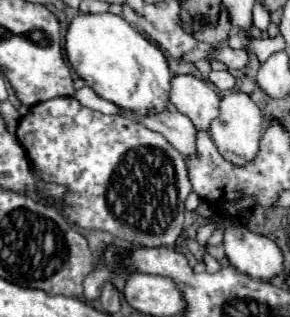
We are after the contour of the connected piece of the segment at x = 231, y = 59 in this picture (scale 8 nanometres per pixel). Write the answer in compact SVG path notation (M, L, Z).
M222 47L218 53L214 53L210 59L218 59L222 61L228 69L244 69L250 59L248 53L244 49L230 49L230 47Z

